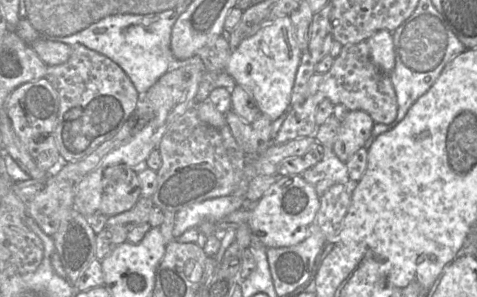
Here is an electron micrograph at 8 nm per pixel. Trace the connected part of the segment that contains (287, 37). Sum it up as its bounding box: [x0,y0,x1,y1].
[223,16,301,121]

